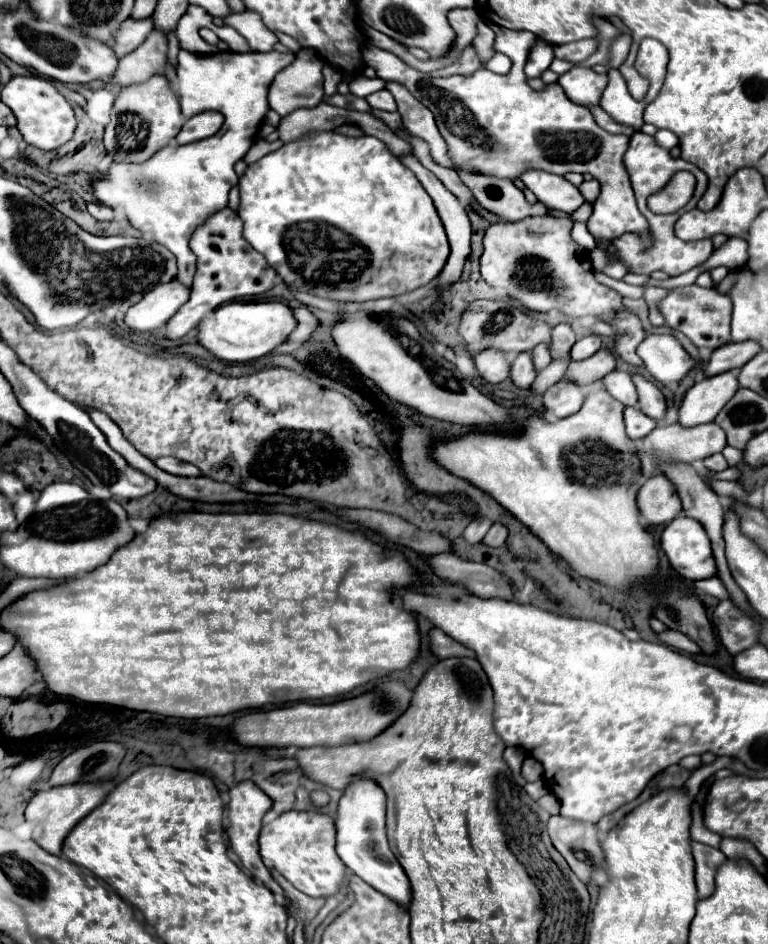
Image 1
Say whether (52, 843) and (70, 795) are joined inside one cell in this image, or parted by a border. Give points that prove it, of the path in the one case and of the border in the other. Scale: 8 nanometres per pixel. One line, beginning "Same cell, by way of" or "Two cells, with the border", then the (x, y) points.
Same cell, by way of (51, 841)

